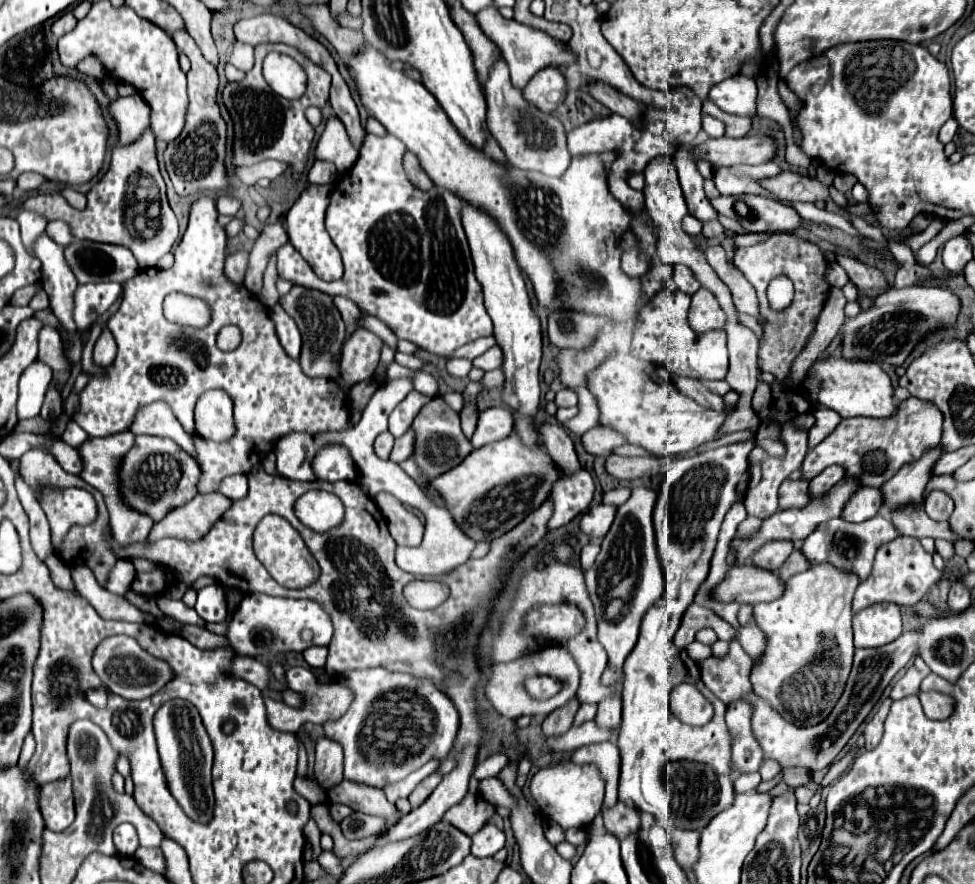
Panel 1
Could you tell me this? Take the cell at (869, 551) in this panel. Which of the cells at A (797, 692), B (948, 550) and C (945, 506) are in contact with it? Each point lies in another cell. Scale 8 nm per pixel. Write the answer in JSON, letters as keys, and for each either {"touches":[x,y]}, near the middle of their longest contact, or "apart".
{"A":{"touches":[838,569]},"B":"apart","C":"apart"}

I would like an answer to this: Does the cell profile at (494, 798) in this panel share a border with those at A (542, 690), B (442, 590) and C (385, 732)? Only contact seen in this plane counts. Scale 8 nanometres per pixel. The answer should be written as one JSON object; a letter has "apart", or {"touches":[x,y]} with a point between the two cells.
{"A":"apart","B":"apart","C":"apart"}

